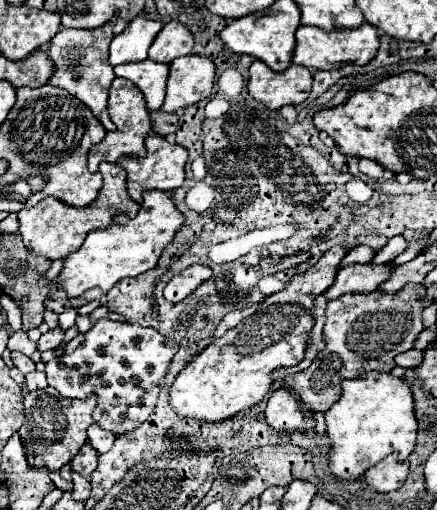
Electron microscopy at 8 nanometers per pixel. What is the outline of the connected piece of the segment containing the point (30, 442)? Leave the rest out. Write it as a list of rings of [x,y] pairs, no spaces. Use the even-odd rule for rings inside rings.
[[[44,389],[28,391],[24,395],[24,423],[18,431],[26,447],[28,463],[34,467],[48,467],[50,471],[60,471],[62,465],[70,463],[78,449],[86,443],[86,429],[92,425],[92,411],[98,397],[94,393],[84,399],[64,399],[60,395],[50,395]]]

